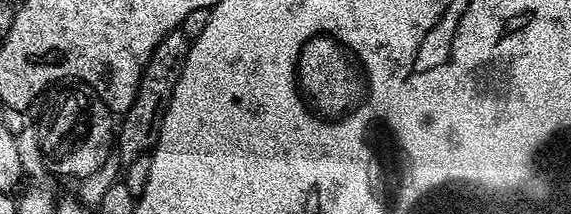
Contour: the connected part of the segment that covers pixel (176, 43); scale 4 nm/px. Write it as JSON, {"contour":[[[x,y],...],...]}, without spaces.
{"contour":[[[179,29],[169,31],[160,41],[160,45],[156,45],[140,77],[140,85],[136,89],[136,101],[132,101],[132,105],[121,116],[120,126],[116,131],[116,154],[123,164],[129,165],[132,160],[147,154],[157,145],[164,113],[168,113],[168,105],[172,101],[176,81],[180,81],[180,73],[184,69],[184,61],[190,52],[191,42],[191,39]]]}

